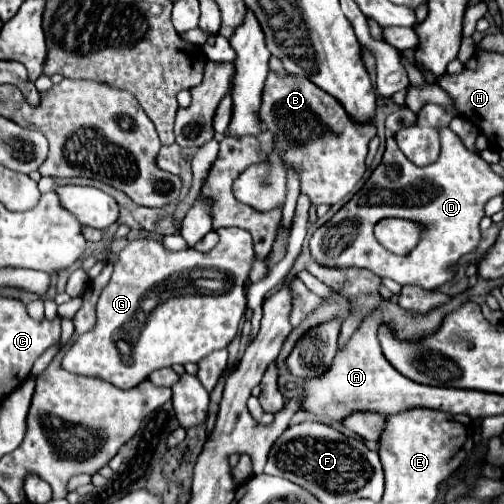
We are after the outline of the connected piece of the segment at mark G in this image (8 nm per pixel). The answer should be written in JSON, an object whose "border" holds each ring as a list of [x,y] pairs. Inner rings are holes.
{"border":[[[237,227],[219,229],[219,243],[211,251],[202,253],[186,248],[175,253],[163,249],[163,243],[153,239],[131,241],[115,263],[109,285],[103,289],[97,303],[97,325],[93,331],[81,335],[65,353],[63,367],[73,373],[101,377],[119,389],[133,389],[159,367],[171,367],[175,363],[197,363],[205,355],[217,349],[225,349],[237,335],[239,321],[247,309],[245,283],[249,281],[251,265],[255,259],[253,239],[247,231]],[[117,341],[129,343],[129,355],[123,355]]]}

